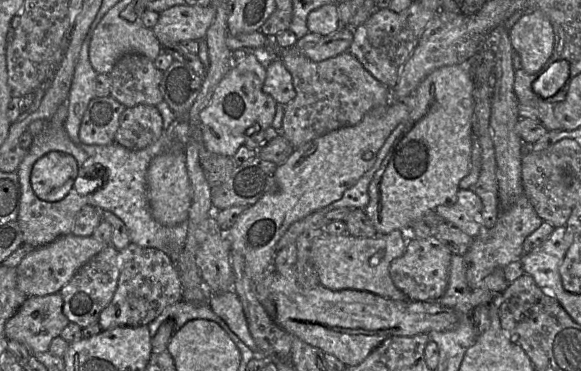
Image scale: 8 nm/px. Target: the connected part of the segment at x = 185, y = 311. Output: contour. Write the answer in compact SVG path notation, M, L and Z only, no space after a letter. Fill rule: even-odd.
M180 300L170 306L167 306L161 314L152 322L148 324L150 335L153 337L159 327L166 320L173 320L175 331L183 327L188 321L196 319L207 319L218 323L231 337L234 337L234 333L218 315L214 313L210 304L208 303L189 303L184 300Z

